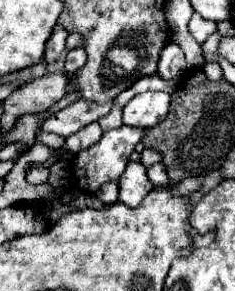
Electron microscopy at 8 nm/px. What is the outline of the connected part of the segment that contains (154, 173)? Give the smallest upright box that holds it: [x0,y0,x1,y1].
[147,163,169,187]

